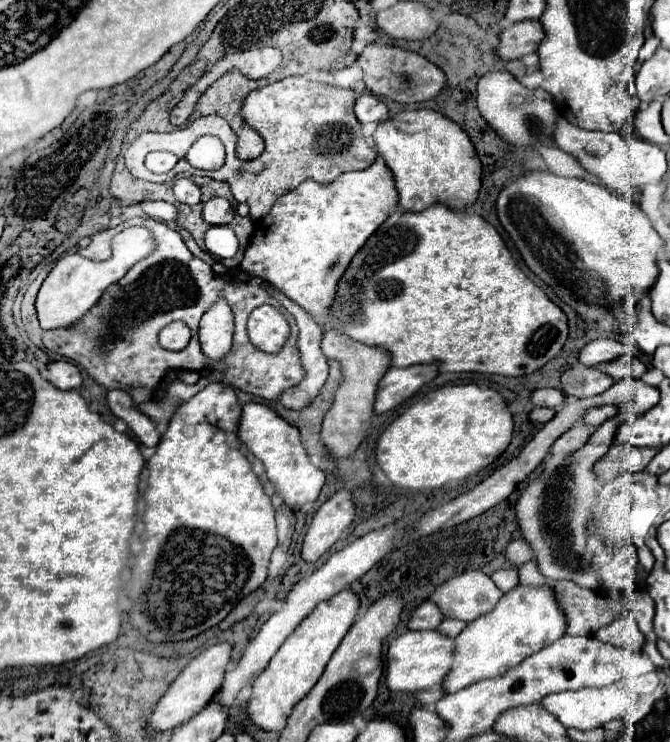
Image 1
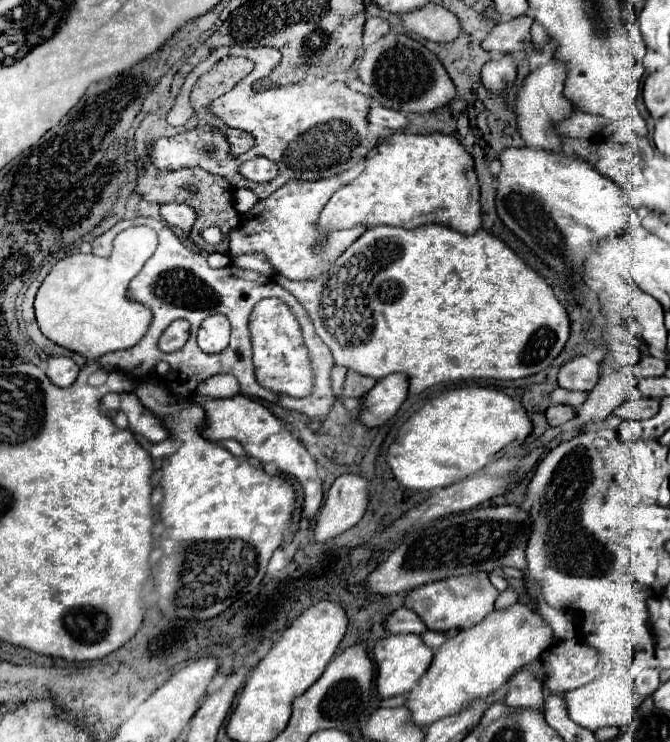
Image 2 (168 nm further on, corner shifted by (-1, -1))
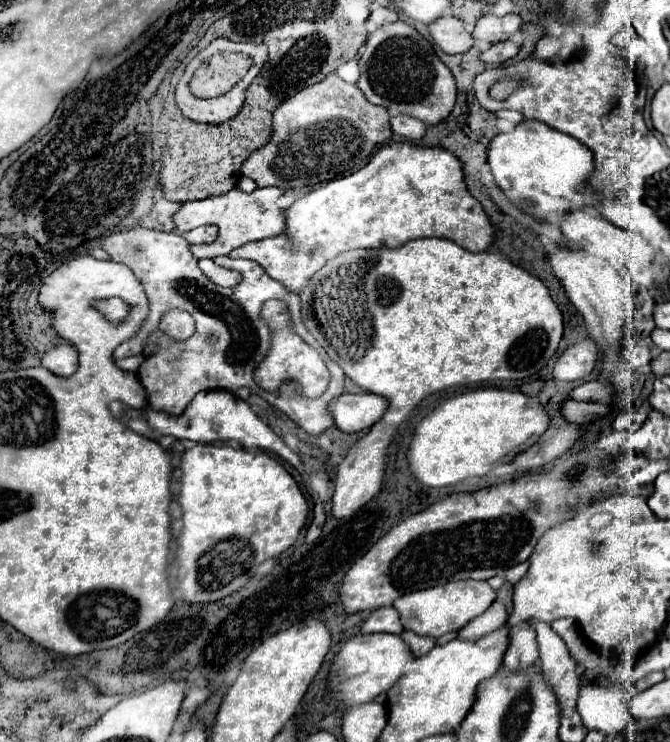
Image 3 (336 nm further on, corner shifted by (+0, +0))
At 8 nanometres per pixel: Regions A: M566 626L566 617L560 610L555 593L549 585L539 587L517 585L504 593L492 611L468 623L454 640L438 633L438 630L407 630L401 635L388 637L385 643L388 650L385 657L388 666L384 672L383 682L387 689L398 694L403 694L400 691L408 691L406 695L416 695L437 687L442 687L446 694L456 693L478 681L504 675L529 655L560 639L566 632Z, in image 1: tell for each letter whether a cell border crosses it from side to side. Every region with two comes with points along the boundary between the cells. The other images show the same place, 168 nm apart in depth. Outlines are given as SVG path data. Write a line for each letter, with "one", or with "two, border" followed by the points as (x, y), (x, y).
A: two, border (453, 640), (451, 642), (452, 666), (441, 681), (440, 686)

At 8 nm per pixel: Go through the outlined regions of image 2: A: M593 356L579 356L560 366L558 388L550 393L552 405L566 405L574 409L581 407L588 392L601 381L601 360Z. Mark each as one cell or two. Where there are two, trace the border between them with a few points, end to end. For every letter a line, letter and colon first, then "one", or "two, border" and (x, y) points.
A: two, border (559, 387), (585, 391), (587, 393)

